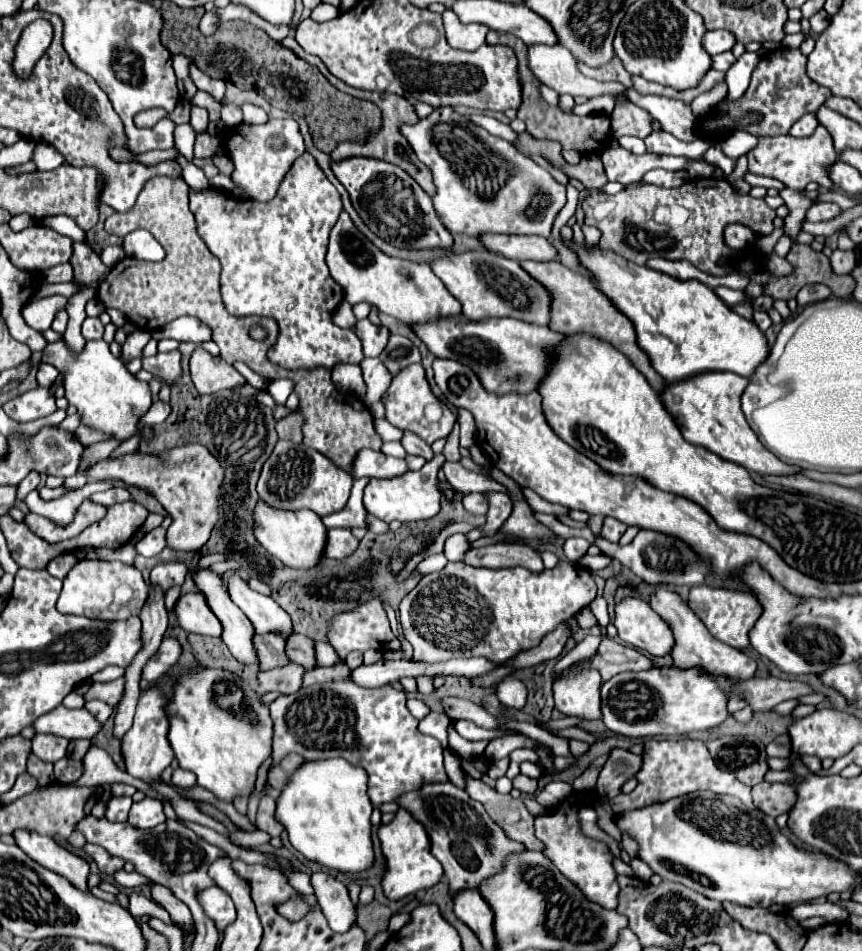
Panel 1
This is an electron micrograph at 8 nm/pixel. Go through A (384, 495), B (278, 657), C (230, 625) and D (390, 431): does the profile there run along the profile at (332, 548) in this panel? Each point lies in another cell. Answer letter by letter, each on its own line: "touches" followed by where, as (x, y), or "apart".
A: apart
B: apart
C: apart
D: apart

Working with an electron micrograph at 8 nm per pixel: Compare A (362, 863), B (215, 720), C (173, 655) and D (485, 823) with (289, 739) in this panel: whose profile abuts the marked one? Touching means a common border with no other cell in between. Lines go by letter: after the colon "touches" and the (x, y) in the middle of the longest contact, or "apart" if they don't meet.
A: touches (352, 765)
B: touches (273, 728)
C: apart
D: touches (422, 788)

